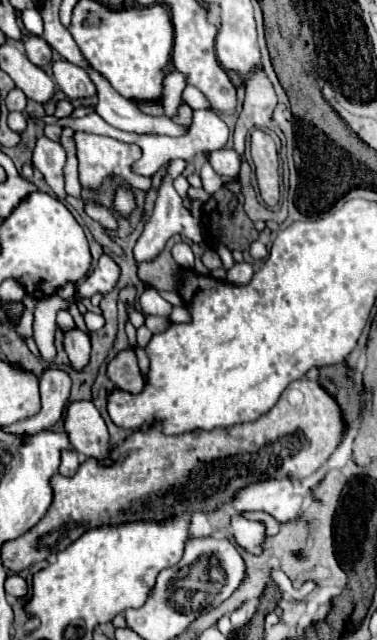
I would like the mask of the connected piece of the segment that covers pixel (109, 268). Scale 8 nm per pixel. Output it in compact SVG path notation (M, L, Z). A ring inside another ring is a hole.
M107 253L101 255L97 267L93 269L93 273L87 275L87 279L79 285L75 285L75 299L81 301L81 299L91 299L95 293L109 293L117 281L119 281L119 265L115 263L115 259Z

